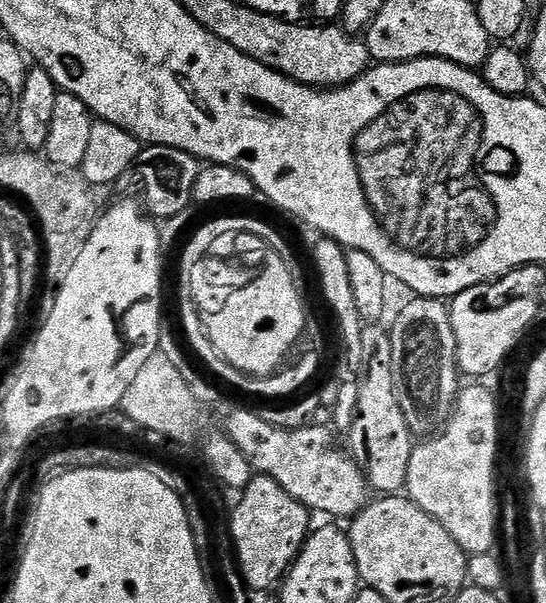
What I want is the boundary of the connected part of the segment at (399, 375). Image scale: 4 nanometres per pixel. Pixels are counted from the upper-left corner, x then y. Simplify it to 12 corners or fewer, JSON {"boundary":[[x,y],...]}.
{"boundary":[[414,297],[388,331],[408,429],[433,437],[458,402],[450,308]]}

